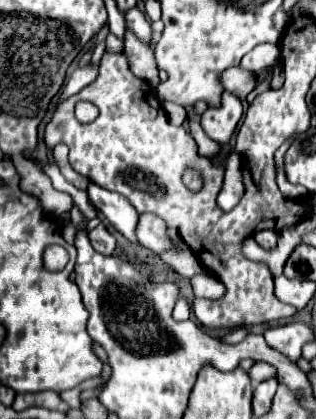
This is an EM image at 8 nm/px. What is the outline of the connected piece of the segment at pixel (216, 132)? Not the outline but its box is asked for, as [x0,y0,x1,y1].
[201,91,243,143]

